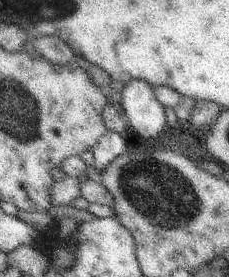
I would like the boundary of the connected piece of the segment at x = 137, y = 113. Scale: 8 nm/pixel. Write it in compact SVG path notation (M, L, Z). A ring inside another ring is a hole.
M132 80L124 85L121 94L121 112L126 114L128 124L142 137L157 137L163 132L167 125L165 107L155 96L154 87L144 80Z

